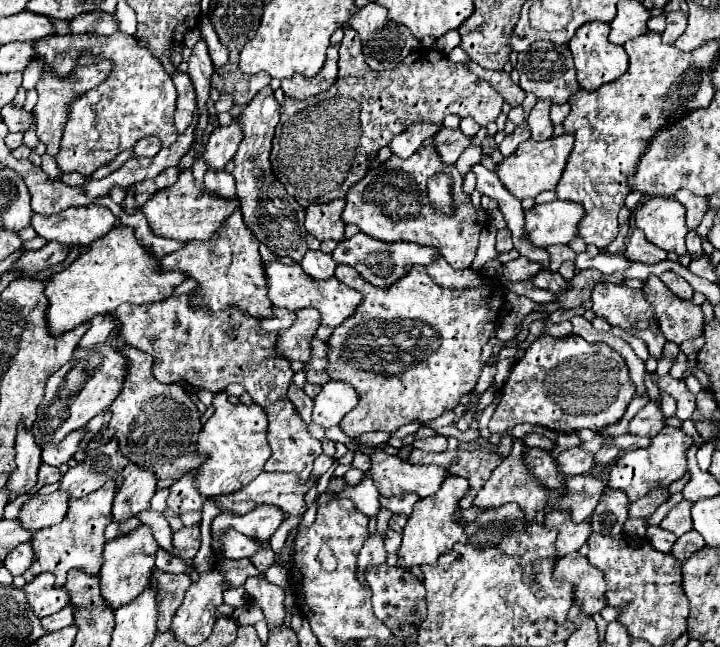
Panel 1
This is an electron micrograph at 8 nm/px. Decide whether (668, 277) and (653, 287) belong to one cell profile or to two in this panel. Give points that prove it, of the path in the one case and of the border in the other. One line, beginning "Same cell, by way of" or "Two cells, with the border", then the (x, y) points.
Two cells, with the border (660, 277), (660, 280), (664, 282), (672, 294), (682, 298), (682, 300), (692, 299)

